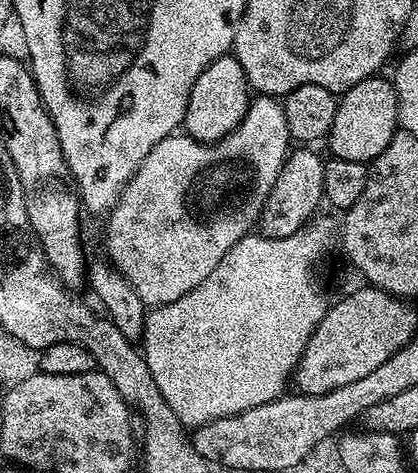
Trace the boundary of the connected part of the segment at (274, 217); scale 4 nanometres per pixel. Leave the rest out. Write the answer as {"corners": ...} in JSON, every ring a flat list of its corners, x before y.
{"corners":[[296,148,285,158,282,172,278,172,278,180,274,180,270,196,266,196,266,204,262,208,262,216,258,223,259,233,268,238,294,236,294,232,304,229,317,217,316,209,324,202,322,176,325,159,319,158,312,150,315,149]]}

